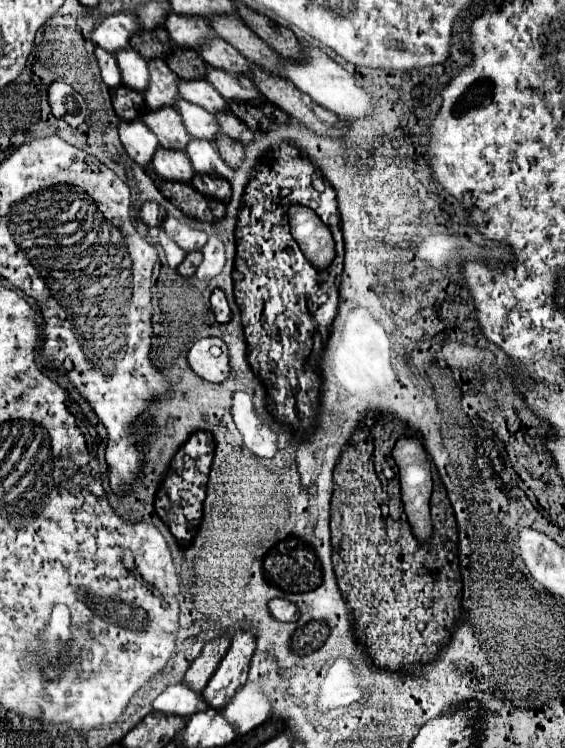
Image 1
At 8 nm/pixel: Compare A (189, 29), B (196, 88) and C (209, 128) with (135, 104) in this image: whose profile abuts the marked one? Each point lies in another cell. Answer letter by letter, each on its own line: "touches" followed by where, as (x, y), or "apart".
A: apart
B: apart
C: apart

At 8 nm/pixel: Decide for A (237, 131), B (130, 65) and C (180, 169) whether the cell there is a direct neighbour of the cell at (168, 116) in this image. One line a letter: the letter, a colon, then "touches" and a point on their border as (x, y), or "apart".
A: apart
B: apart
C: touches (170, 148)

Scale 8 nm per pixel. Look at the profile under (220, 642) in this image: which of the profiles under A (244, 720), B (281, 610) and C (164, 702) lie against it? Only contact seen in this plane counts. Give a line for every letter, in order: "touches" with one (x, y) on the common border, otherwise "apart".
A: apart
B: apart
C: touches (191, 687)

